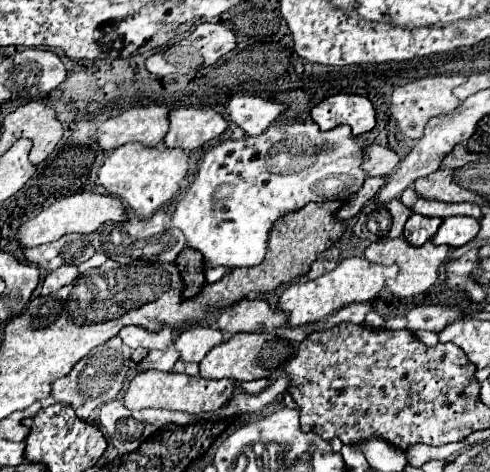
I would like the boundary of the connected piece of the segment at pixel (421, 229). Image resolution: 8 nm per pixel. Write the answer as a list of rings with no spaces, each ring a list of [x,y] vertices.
[[[412,214],[406,222],[404,228],[404,238],[412,244],[412,246],[422,246],[424,242],[428,242],[434,232],[438,230],[438,226],[442,224],[440,218],[428,218],[428,216],[420,216],[420,214]]]

